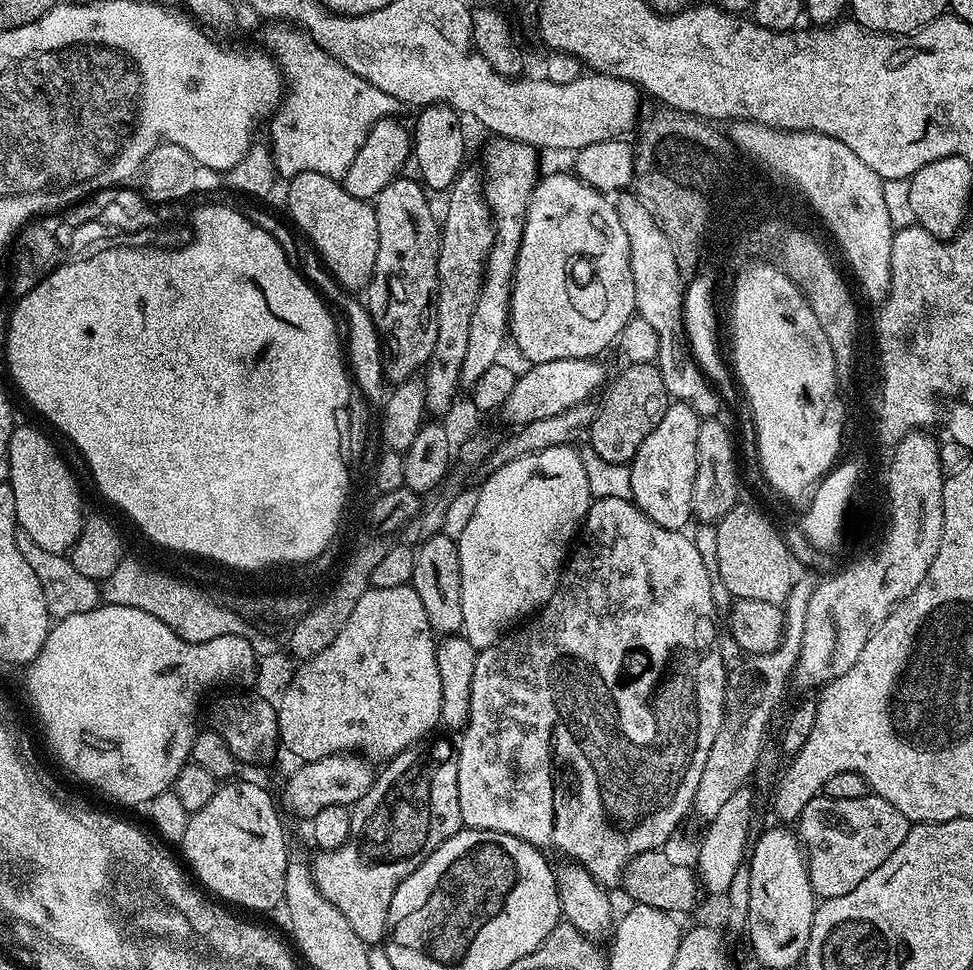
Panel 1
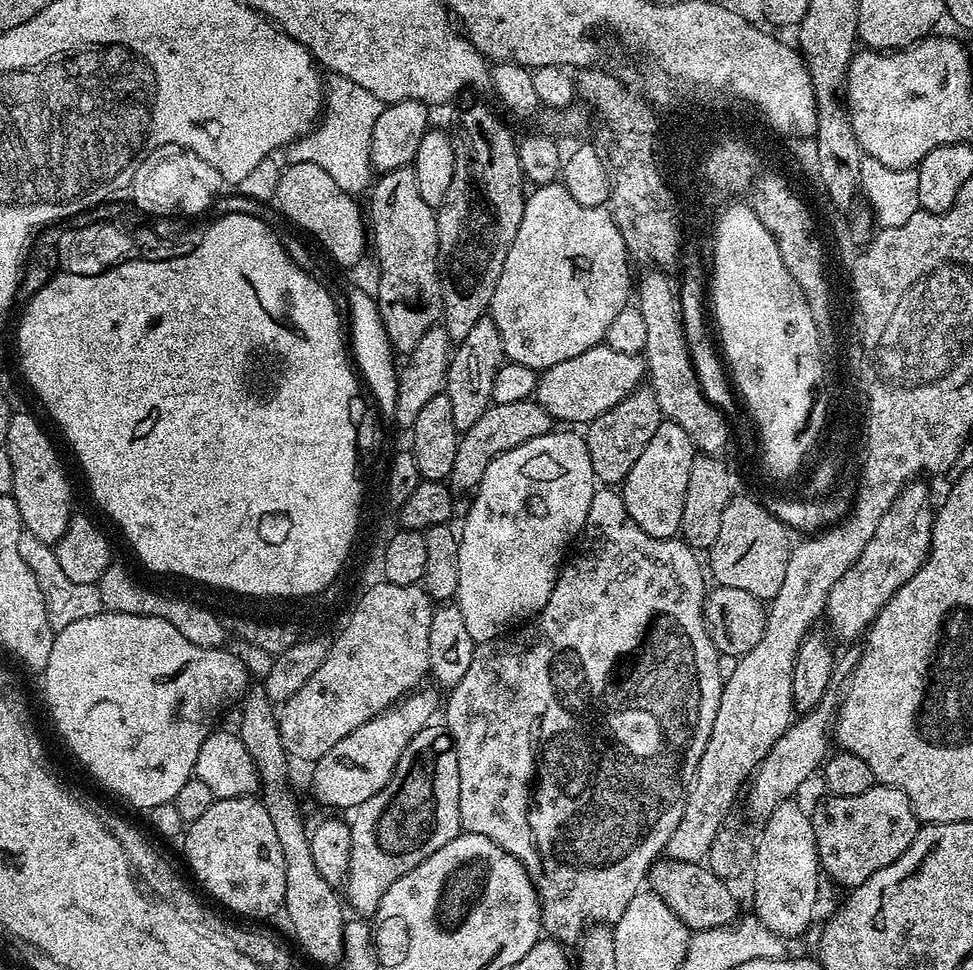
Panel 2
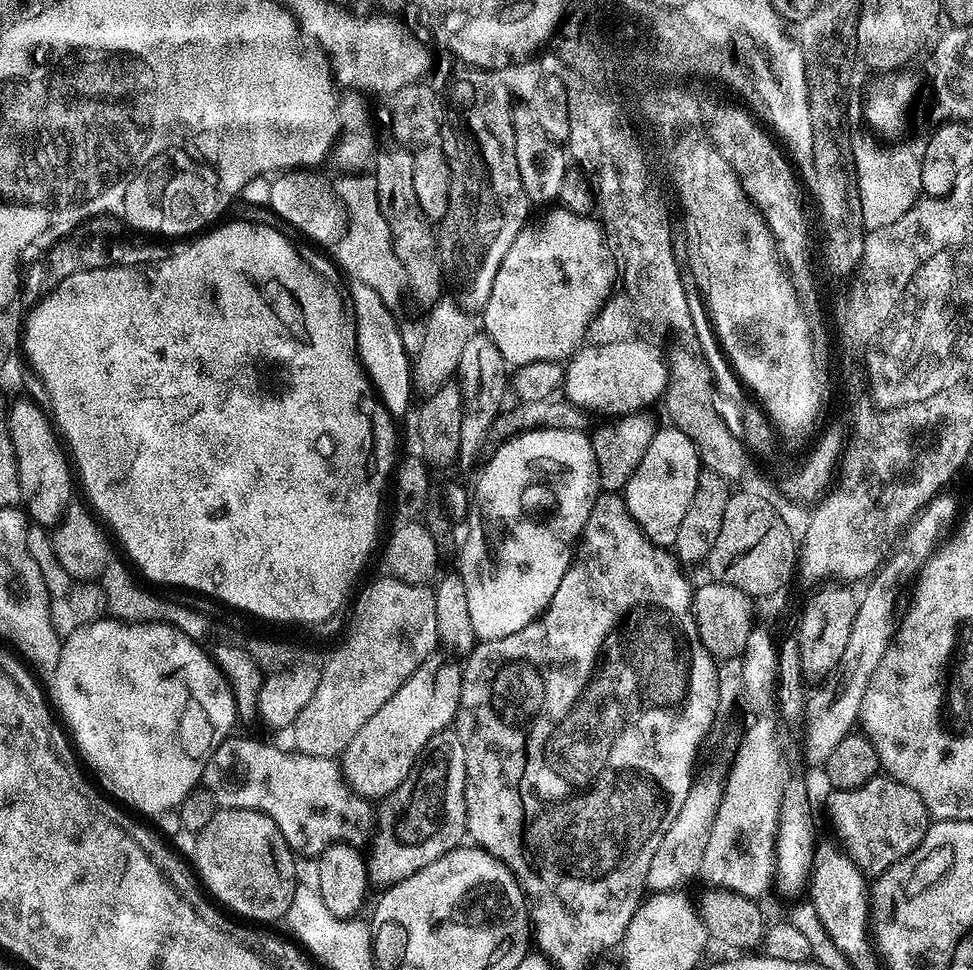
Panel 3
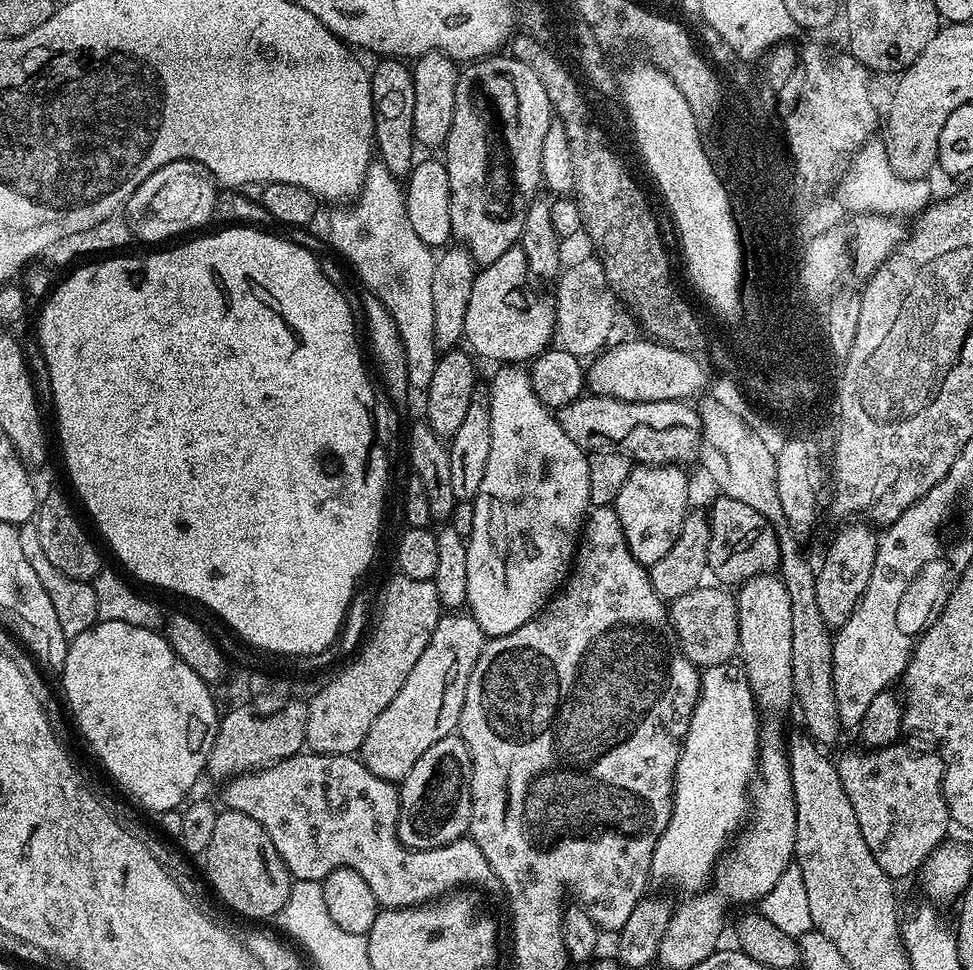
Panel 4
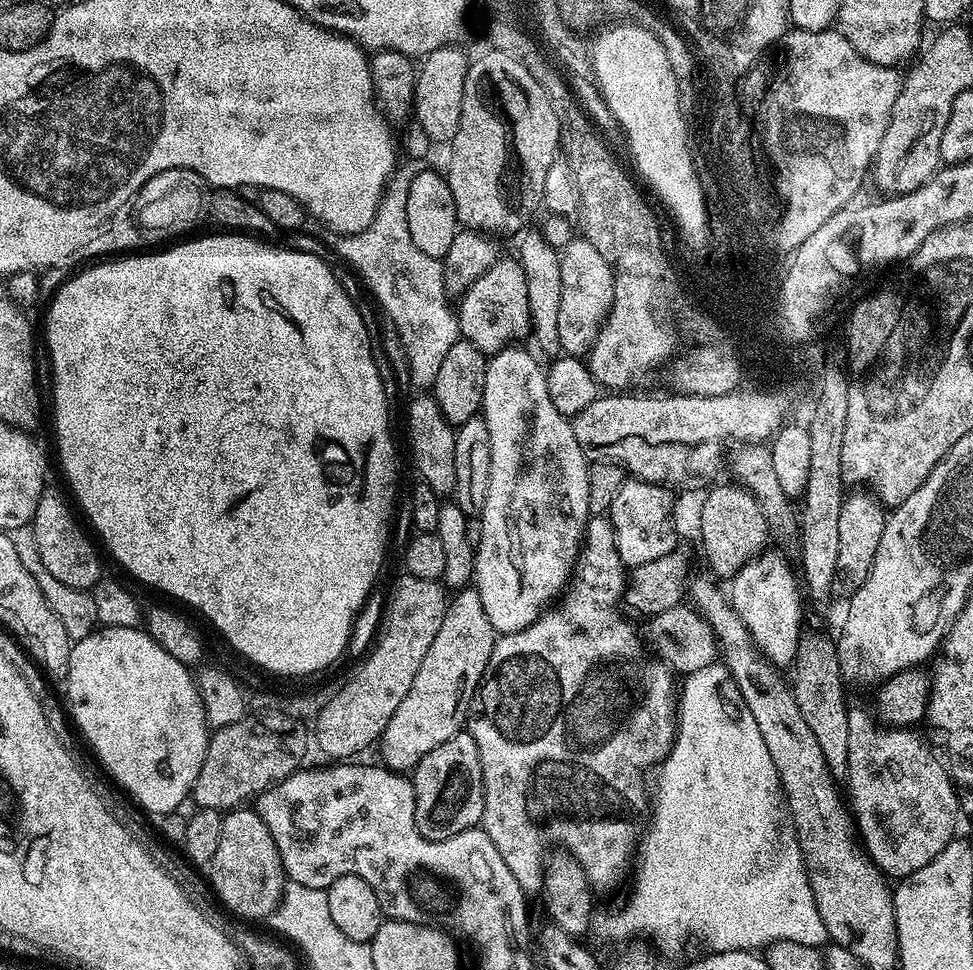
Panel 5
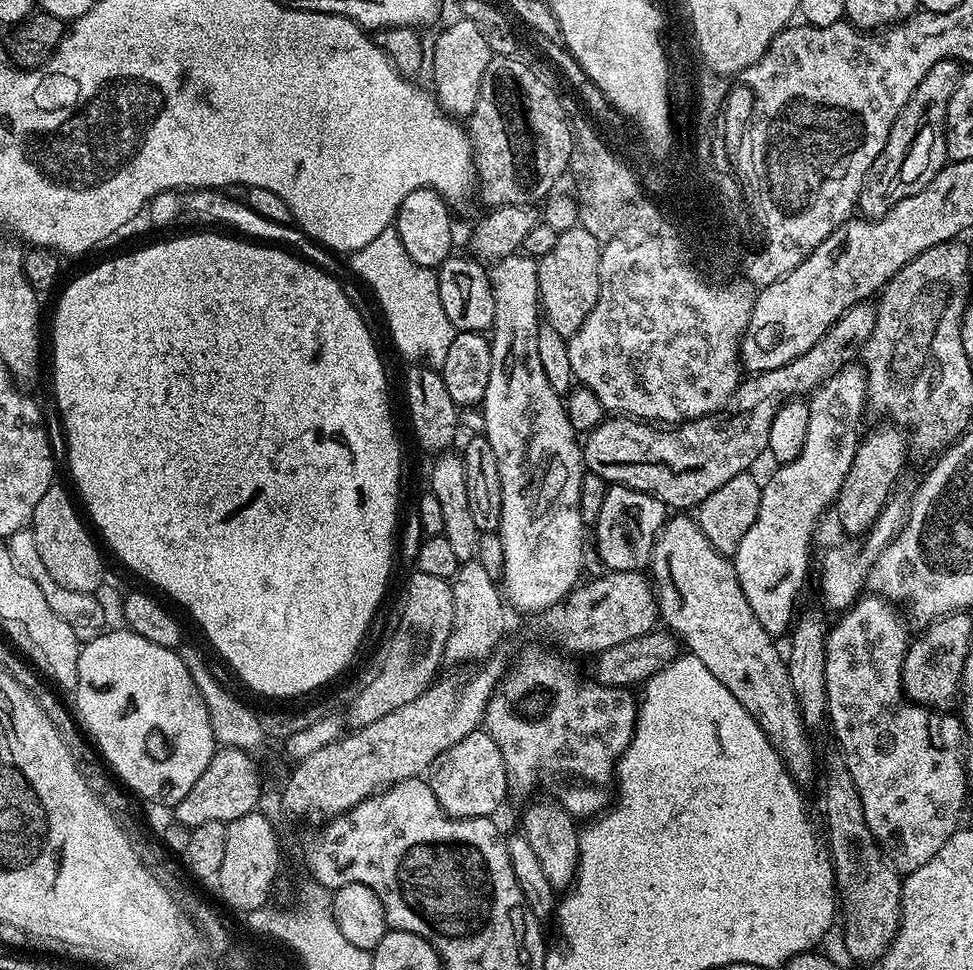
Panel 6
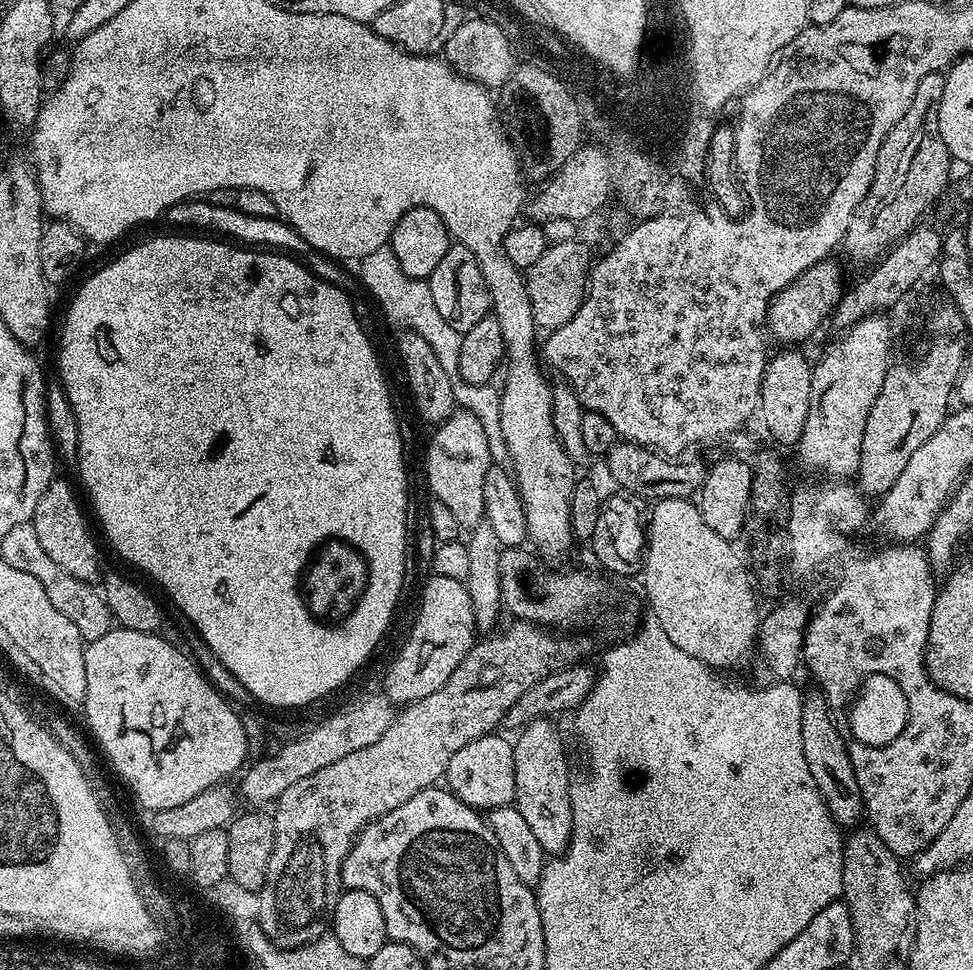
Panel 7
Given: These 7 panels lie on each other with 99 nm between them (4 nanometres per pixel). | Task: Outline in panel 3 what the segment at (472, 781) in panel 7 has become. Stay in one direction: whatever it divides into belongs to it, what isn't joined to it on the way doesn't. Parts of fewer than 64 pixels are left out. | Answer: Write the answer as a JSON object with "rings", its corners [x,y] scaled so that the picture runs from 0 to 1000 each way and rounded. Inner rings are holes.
{"rings":[[[457,753],[446,757],[442,765],[434,773],[432,780],[425,786],[421,798],[417,798],[417,806],[409,810],[399,821],[394,822],[388,833],[388,842],[384,855],[384,863],[380,872],[382,882],[377,884],[378,902],[391,913],[413,909],[421,901],[434,897],[434,893],[442,893],[450,885],[474,873],[478,869],[481,848],[479,847],[479,773],[475,773],[475,765],[467,753]]]}

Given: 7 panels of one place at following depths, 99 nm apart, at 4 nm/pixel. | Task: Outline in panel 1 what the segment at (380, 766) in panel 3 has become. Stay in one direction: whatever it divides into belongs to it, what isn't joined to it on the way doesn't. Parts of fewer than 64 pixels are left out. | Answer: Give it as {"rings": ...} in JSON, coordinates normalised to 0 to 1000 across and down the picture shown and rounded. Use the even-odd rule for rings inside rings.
{"rings":[[[348,775],[335,781],[311,785],[300,796],[300,801],[292,808],[292,829],[312,847],[319,847],[327,835],[335,831],[359,831],[366,829],[380,814],[384,803],[384,791],[381,782],[366,775]]]}

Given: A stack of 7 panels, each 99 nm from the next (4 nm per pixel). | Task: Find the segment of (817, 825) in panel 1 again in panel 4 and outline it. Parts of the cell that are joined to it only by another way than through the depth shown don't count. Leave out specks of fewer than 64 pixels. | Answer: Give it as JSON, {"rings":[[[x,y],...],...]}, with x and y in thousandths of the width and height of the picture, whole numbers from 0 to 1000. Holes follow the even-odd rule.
{"rings":[[[925,770],[872,775],[861,784],[863,805],[874,823],[874,831],[878,831],[878,839],[882,843],[886,864],[890,864],[890,872],[894,872],[894,880],[898,880],[898,889],[902,889],[902,893],[906,893],[910,901],[921,909],[925,909],[928,903],[940,904],[959,876],[971,869],[973,862],[970,861],[973,860],[974,854],[976,855],[974,828],[968,811],[970,785],[959,776],[957,779],[954,775],[941,776]]]}

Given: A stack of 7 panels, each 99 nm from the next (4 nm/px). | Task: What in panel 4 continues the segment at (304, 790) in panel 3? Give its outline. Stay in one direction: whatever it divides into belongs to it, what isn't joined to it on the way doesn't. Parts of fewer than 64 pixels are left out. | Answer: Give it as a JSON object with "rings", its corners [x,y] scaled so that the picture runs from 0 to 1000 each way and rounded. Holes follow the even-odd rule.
{"rings":[[[305,777],[296,779],[290,786],[280,788],[275,792],[267,792],[264,796],[250,796],[248,800],[239,800],[237,804],[229,809],[229,832],[261,843],[261,847],[265,847],[265,852],[269,852],[269,856],[273,856],[273,860],[277,860],[277,868],[282,868],[282,876],[286,876],[286,880],[290,880],[290,889],[294,889],[296,900],[300,902],[301,907],[327,907],[332,909],[340,899],[348,895],[368,897],[368,901],[372,901],[372,905],[376,905],[376,913],[380,913],[380,918],[384,918],[384,926],[392,937],[425,936],[429,932],[439,932],[445,928],[452,927],[453,924],[459,924],[470,919],[474,913],[493,913],[489,911],[502,911],[505,908],[507,909],[508,902],[504,889],[499,887],[499,880],[495,880],[493,873],[490,872],[488,866],[484,864],[474,864],[470,866],[468,870],[459,870],[453,874],[444,874],[440,878],[438,876],[430,876],[429,874],[419,874],[416,870],[412,870],[409,860],[407,859],[409,843],[411,842],[410,811],[408,811],[404,805],[388,802],[388,798],[384,798],[374,789],[373,782],[367,781],[365,778],[312,778],[313,777]]]}

